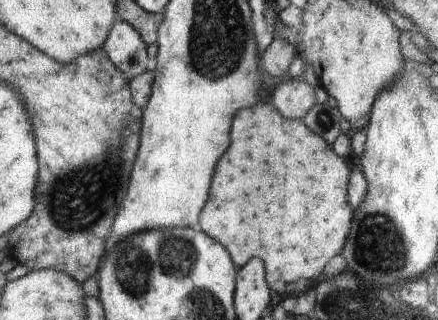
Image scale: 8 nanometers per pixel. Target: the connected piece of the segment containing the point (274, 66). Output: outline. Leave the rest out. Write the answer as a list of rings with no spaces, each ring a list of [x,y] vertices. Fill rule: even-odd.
[[[273,38],[271,45],[260,55],[262,68],[271,77],[286,77],[291,63],[299,55],[294,44],[285,39]]]

